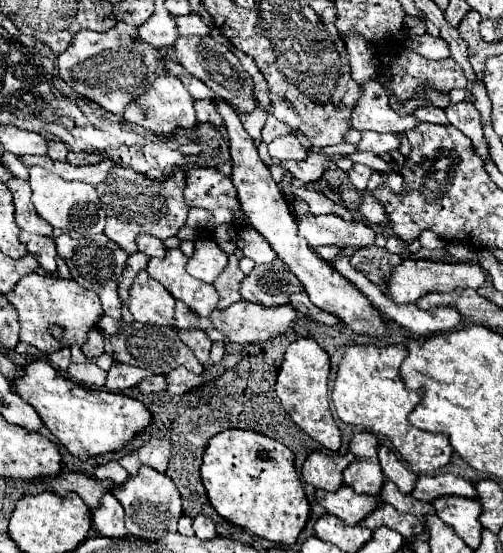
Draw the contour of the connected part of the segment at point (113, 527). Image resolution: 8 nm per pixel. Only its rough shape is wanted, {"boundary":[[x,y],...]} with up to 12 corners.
{"boundary":[[112,493],[94,511],[102,537],[124,537],[124,509]]}

